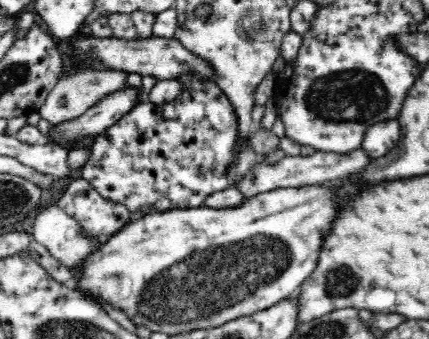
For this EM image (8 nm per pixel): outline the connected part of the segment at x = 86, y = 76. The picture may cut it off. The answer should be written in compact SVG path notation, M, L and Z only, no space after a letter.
M68 65L38 112L41 118L48 120L51 125L77 118L81 114L85 114L89 107L101 102L107 94L125 88L128 84L127 76L128 73L125 71L115 69L81 69Z

